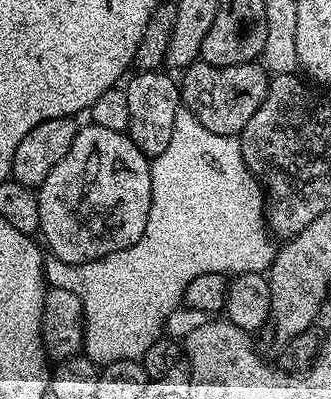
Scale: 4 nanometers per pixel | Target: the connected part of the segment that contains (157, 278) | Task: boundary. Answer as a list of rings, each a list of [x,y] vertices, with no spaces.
[[[180,107],[173,122],[173,139],[169,139],[169,147],[151,161],[151,206],[141,239],[127,249],[80,265],[44,256],[43,275],[50,288],[73,291],[73,295],[81,299],[82,352],[96,366],[102,367],[115,361],[142,359],[145,351],[149,351],[164,332],[169,314],[183,304],[185,287],[193,283],[197,275],[266,274],[275,261],[276,252],[276,242],[269,236],[267,227],[265,193],[247,170],[238,136],[217,135],[201,127],[189,110]]]

